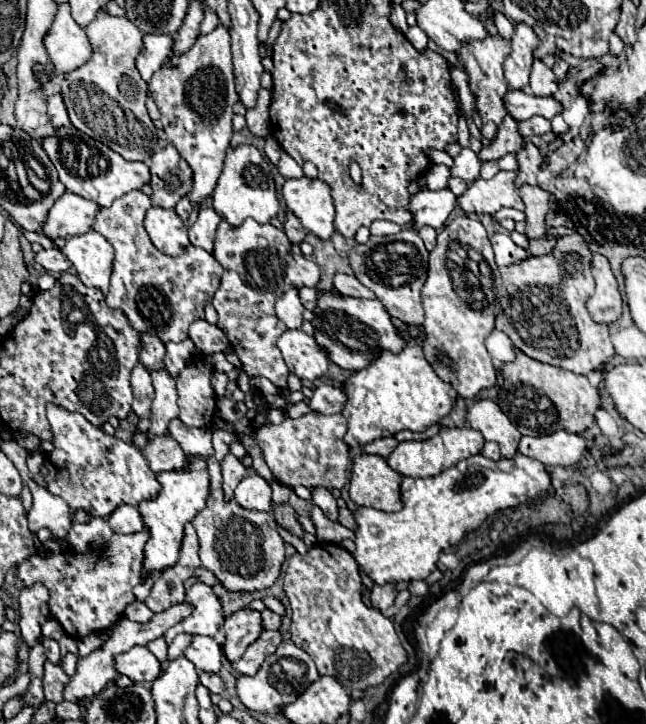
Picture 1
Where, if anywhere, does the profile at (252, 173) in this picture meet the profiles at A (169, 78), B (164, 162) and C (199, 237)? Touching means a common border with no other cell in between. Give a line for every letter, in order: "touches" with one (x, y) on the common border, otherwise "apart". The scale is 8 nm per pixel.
A: touches (220, 173)
B: apart
C: touches (216, 211)

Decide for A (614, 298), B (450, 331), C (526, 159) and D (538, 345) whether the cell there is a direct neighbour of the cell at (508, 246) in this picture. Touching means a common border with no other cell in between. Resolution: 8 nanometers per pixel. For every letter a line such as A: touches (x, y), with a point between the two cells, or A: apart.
A: apart
B: touches (492, 252)
C: apart
D: touches (514, 263)

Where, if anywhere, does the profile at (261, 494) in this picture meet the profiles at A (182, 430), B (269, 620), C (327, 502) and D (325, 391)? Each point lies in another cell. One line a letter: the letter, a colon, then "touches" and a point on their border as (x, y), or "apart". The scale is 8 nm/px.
A: apart
B: apart
C: apart
D: apart

